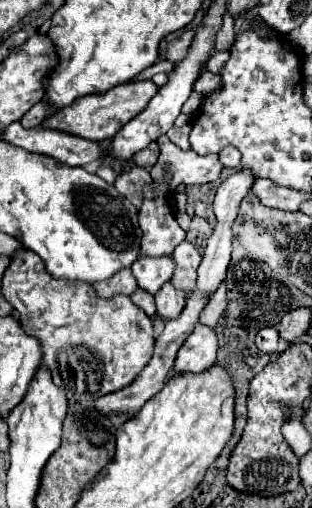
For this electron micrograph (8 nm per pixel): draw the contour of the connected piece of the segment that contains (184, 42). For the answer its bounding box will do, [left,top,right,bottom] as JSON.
[167,29,195,61]

